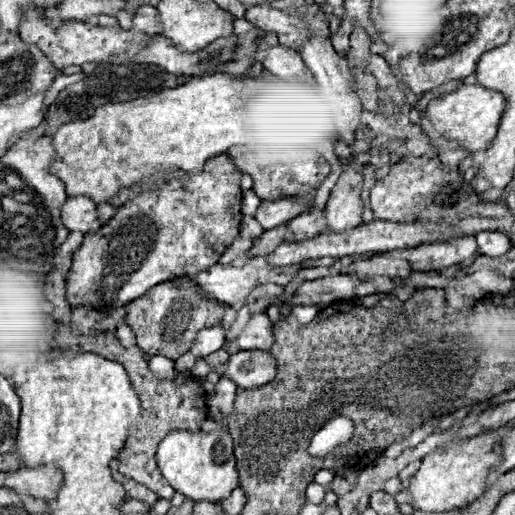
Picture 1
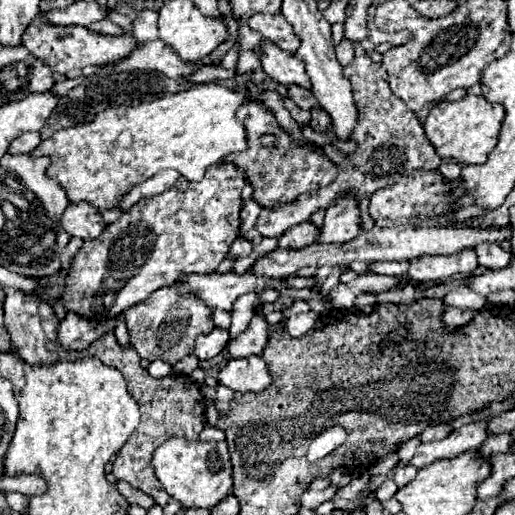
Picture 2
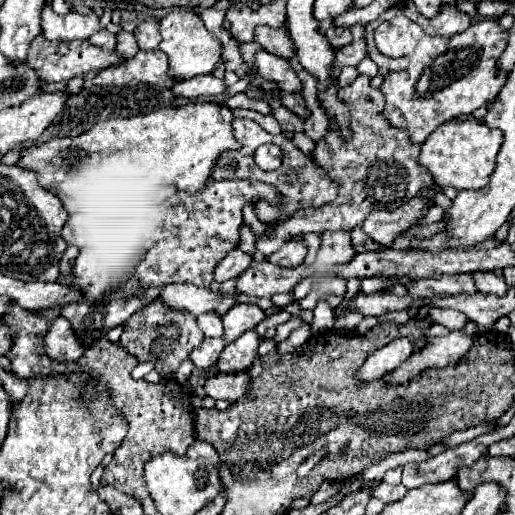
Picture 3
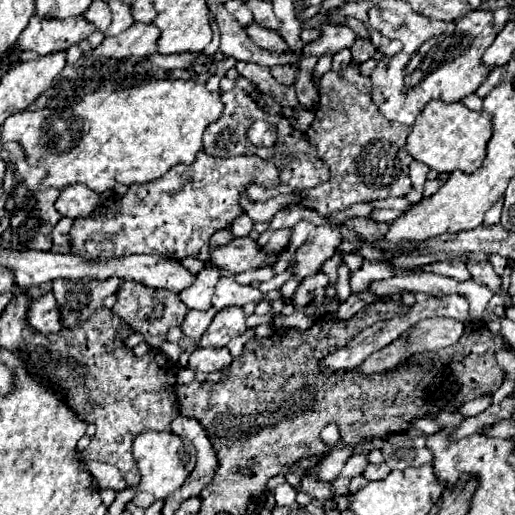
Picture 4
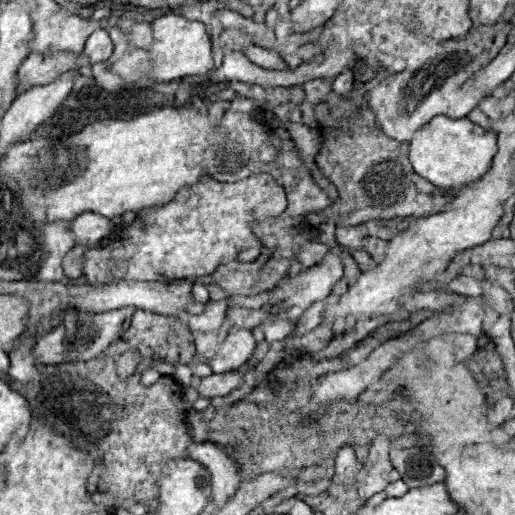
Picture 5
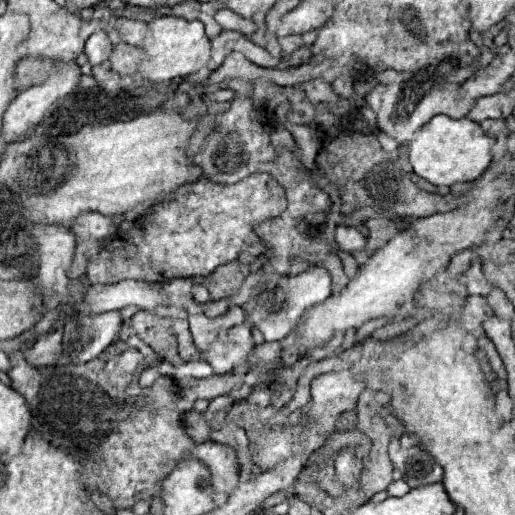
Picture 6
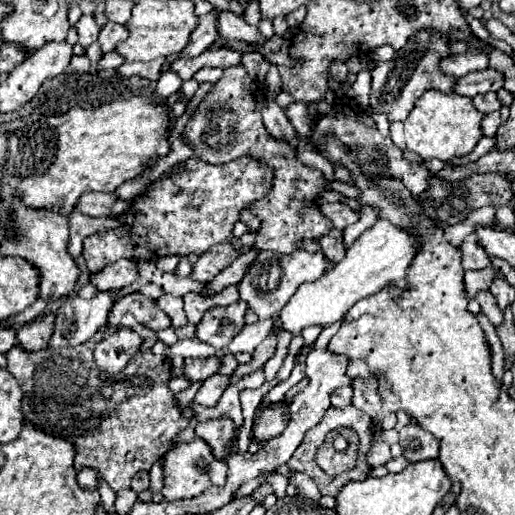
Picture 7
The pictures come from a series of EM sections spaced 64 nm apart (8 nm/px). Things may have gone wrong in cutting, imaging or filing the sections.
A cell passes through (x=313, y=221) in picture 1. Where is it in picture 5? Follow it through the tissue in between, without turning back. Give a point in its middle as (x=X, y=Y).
(x=274, y=271)

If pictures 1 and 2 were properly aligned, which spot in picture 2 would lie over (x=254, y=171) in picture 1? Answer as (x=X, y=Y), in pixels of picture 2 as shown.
(x=255, y=179)

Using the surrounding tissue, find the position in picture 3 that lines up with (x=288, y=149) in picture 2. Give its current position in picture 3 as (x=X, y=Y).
(x=288, y=166)

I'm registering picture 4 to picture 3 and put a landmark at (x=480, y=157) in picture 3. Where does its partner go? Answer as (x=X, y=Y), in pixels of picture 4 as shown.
(x=474, y=141)

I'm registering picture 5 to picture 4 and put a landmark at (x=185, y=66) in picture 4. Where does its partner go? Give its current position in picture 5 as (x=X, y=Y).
(x=189, y=91)

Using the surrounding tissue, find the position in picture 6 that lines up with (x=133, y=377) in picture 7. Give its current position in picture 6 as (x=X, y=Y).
(x=137, y=397)

